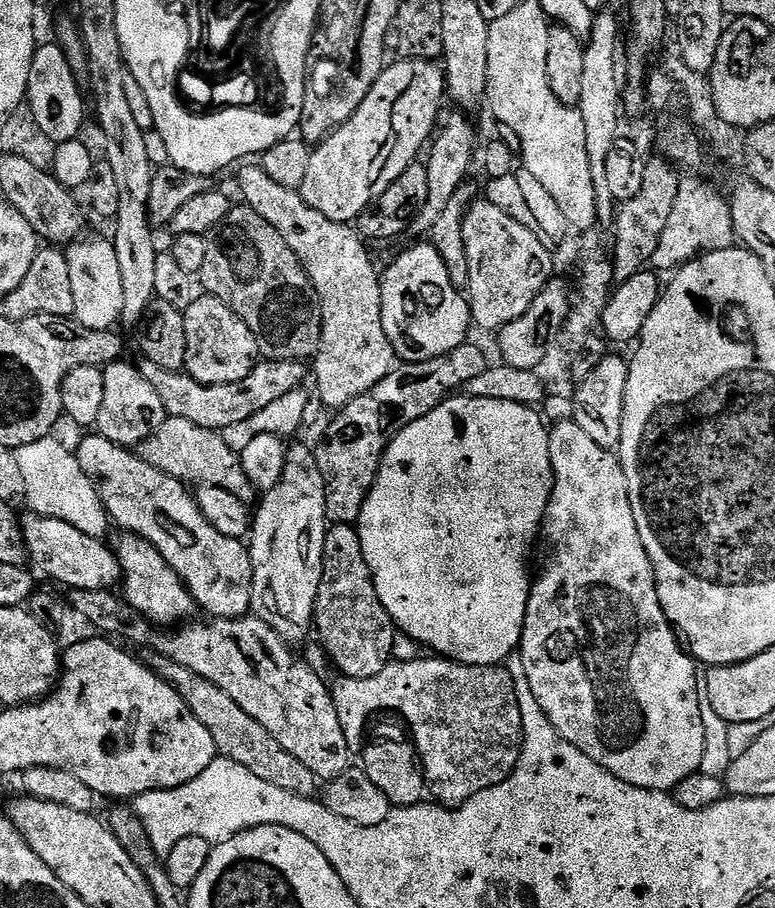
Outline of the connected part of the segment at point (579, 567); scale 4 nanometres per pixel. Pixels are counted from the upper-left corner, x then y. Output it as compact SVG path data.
M575 419L555 421L548 433L548 441L552 463L552 497L546 506L542 529L544 561L540 564L540 573L537 576L535 573L532 592L528 596L524 629L518 649L518 655L522 657L522 666L526 666L526 678L530 681L530 690L534 690L538 706L542 706L546 718L550 718L554 730L558 730L560 737L578 746L582 754L598 762L598 766L614 774L614 778L622 778L622 782L630 782L630 786L671 793L678 786L678 782L682 782L682 778L690 778L690 774L701 771L704 764L706 730L700 705L702 680L699 675L696 677L697 661L686 651L681 637L662 610L662 602L656 589L656 575L646 554L646 546L642 546L642 534L638 534L638 522L634 522L634 510L630 506L630 490L624 467L620 465L619 455L615 451L598 446L598 442L592 441L586 435L586 430L582 430L582 426L576 424Z

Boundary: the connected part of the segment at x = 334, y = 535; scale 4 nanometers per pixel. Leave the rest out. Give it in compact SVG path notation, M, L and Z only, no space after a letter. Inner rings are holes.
M332 524L326 534L324 573L322 574L322 586L318 590L316 599L314 628L318 636L320 632L321 641L319 640L319 643L327 652L329 661L335 665L341 677L350 680L374 678L374 674L382 674L384 667L392 660L394 634L398 629L378 598L378 590L370 574L370 566L366 566L366 558L362 554L359 531L353 525Z

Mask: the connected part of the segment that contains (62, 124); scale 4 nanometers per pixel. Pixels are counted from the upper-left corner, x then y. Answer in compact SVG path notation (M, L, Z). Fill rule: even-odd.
M41 43L37 47L34 62L30 62L26 108L32 115L32 124L40 127L41 134L46 139L53 140L53 145L77 139L79 128L86 121L84 96L80 93L79 82L78 75L71 69L70 62L58 43Z

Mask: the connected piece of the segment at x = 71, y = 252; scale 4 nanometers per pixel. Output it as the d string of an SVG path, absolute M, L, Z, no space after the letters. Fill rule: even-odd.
M92 236L89 240L77 238L67 245L70 266L70 287L74 290L74 319L90 330L112 330L120 324L122 314L122 273L118 271L118 254L111 239Z

